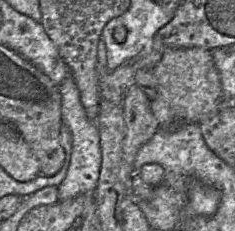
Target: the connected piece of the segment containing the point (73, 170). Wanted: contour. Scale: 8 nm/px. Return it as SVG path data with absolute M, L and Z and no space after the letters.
M67 73L58 89L62 98L62 124L69 129L72 136L70 164L65 178L58 186L58 200L65 201L95 190L99 180L102 154L98 126L96 122L90 121L86 116L80 101L78 88L71 73Z

